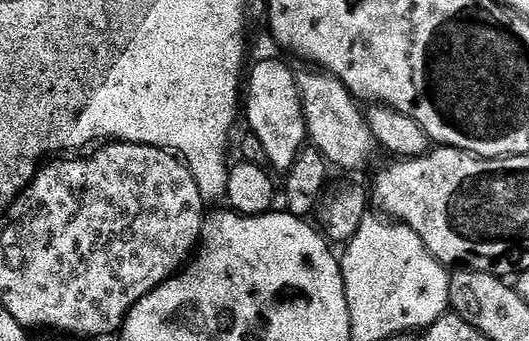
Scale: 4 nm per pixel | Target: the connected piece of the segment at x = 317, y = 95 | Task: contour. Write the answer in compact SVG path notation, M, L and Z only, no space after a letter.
M305 70L296 77L297 91L301 93L301 106L305 109L305 126L308 139L312 147L316 148L330 165L338 164L341 168L353 172L360 164L365 164L373 156L375 141L372 131L369 129L366 115L359 110L358 101L339 82L334 76L328 75L320 70Z

